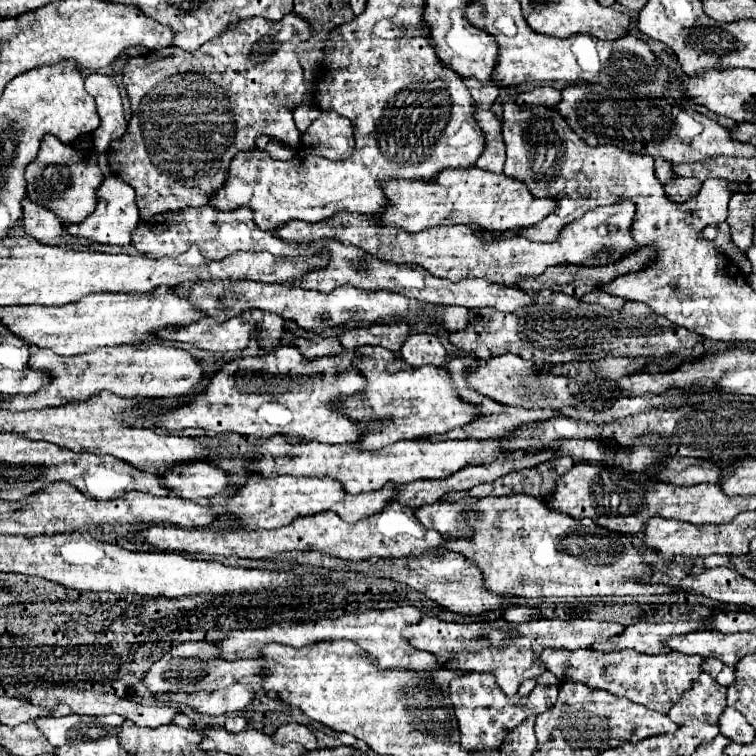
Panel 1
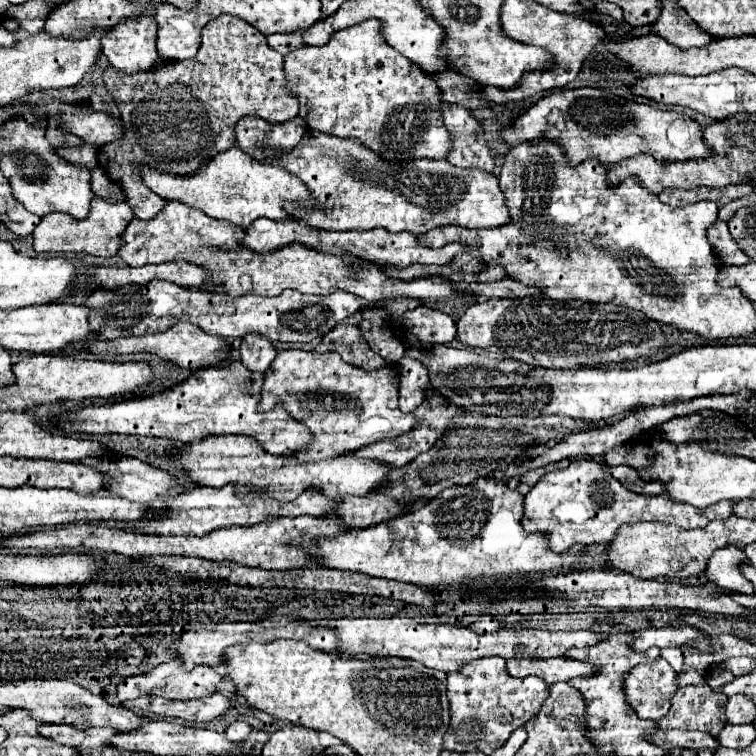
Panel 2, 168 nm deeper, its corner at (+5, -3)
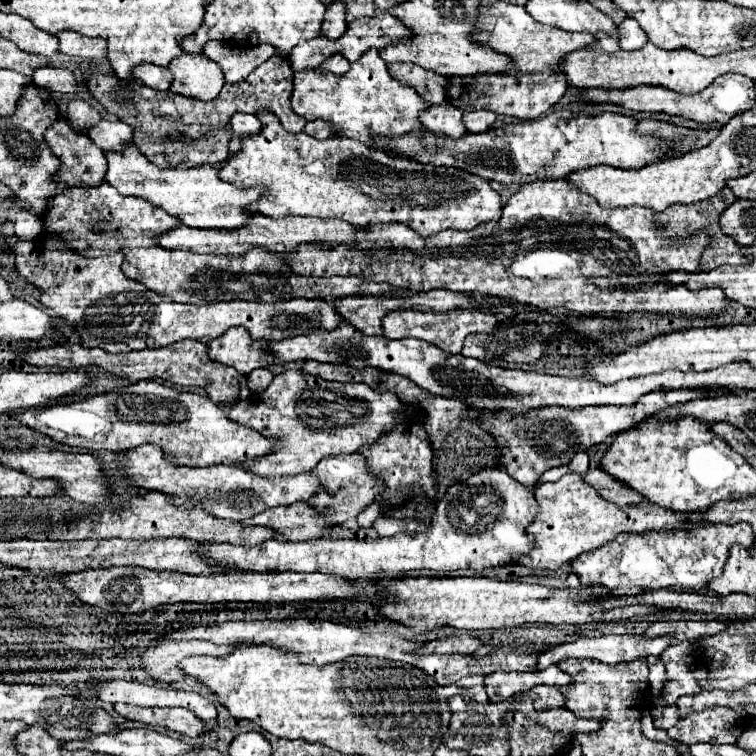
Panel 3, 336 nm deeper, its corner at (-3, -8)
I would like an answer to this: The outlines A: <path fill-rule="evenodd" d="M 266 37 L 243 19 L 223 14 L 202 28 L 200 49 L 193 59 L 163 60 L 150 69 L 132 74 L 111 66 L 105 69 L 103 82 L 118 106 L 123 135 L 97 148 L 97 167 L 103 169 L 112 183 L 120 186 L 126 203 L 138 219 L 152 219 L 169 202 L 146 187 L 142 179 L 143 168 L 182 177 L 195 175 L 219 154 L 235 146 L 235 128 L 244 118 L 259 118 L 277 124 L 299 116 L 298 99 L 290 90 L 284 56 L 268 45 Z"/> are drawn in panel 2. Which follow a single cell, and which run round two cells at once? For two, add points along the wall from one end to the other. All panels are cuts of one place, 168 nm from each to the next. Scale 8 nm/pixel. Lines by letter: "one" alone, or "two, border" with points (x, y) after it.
A: one

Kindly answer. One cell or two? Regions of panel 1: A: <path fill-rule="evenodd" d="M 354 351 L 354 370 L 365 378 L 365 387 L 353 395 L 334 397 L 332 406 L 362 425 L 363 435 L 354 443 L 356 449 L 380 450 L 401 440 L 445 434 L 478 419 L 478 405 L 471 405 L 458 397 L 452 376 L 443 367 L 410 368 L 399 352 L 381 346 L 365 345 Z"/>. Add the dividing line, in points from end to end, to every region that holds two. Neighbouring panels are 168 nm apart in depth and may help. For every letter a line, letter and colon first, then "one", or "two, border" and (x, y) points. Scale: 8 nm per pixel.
A: one

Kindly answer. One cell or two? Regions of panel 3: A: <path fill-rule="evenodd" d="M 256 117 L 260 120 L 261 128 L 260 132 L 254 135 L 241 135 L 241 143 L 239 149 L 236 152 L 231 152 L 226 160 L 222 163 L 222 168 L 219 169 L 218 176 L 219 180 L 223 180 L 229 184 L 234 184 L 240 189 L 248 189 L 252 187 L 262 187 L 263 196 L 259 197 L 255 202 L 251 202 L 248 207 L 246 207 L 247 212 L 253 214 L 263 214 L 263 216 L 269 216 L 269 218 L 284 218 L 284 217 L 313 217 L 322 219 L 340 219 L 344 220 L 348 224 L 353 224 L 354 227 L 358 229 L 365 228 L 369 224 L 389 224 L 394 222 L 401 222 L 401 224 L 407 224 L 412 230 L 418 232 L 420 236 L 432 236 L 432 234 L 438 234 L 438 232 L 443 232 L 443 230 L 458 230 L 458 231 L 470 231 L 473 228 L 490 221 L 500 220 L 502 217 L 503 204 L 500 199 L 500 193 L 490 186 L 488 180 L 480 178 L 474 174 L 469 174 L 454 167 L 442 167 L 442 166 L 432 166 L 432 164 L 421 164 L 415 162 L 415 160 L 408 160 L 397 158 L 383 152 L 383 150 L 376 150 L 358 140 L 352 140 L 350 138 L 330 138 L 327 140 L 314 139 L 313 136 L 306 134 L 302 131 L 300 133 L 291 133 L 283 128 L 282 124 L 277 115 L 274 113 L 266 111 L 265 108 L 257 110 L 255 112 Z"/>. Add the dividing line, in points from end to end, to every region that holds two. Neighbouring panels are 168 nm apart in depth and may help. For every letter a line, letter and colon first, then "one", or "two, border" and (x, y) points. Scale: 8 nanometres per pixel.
A: one

